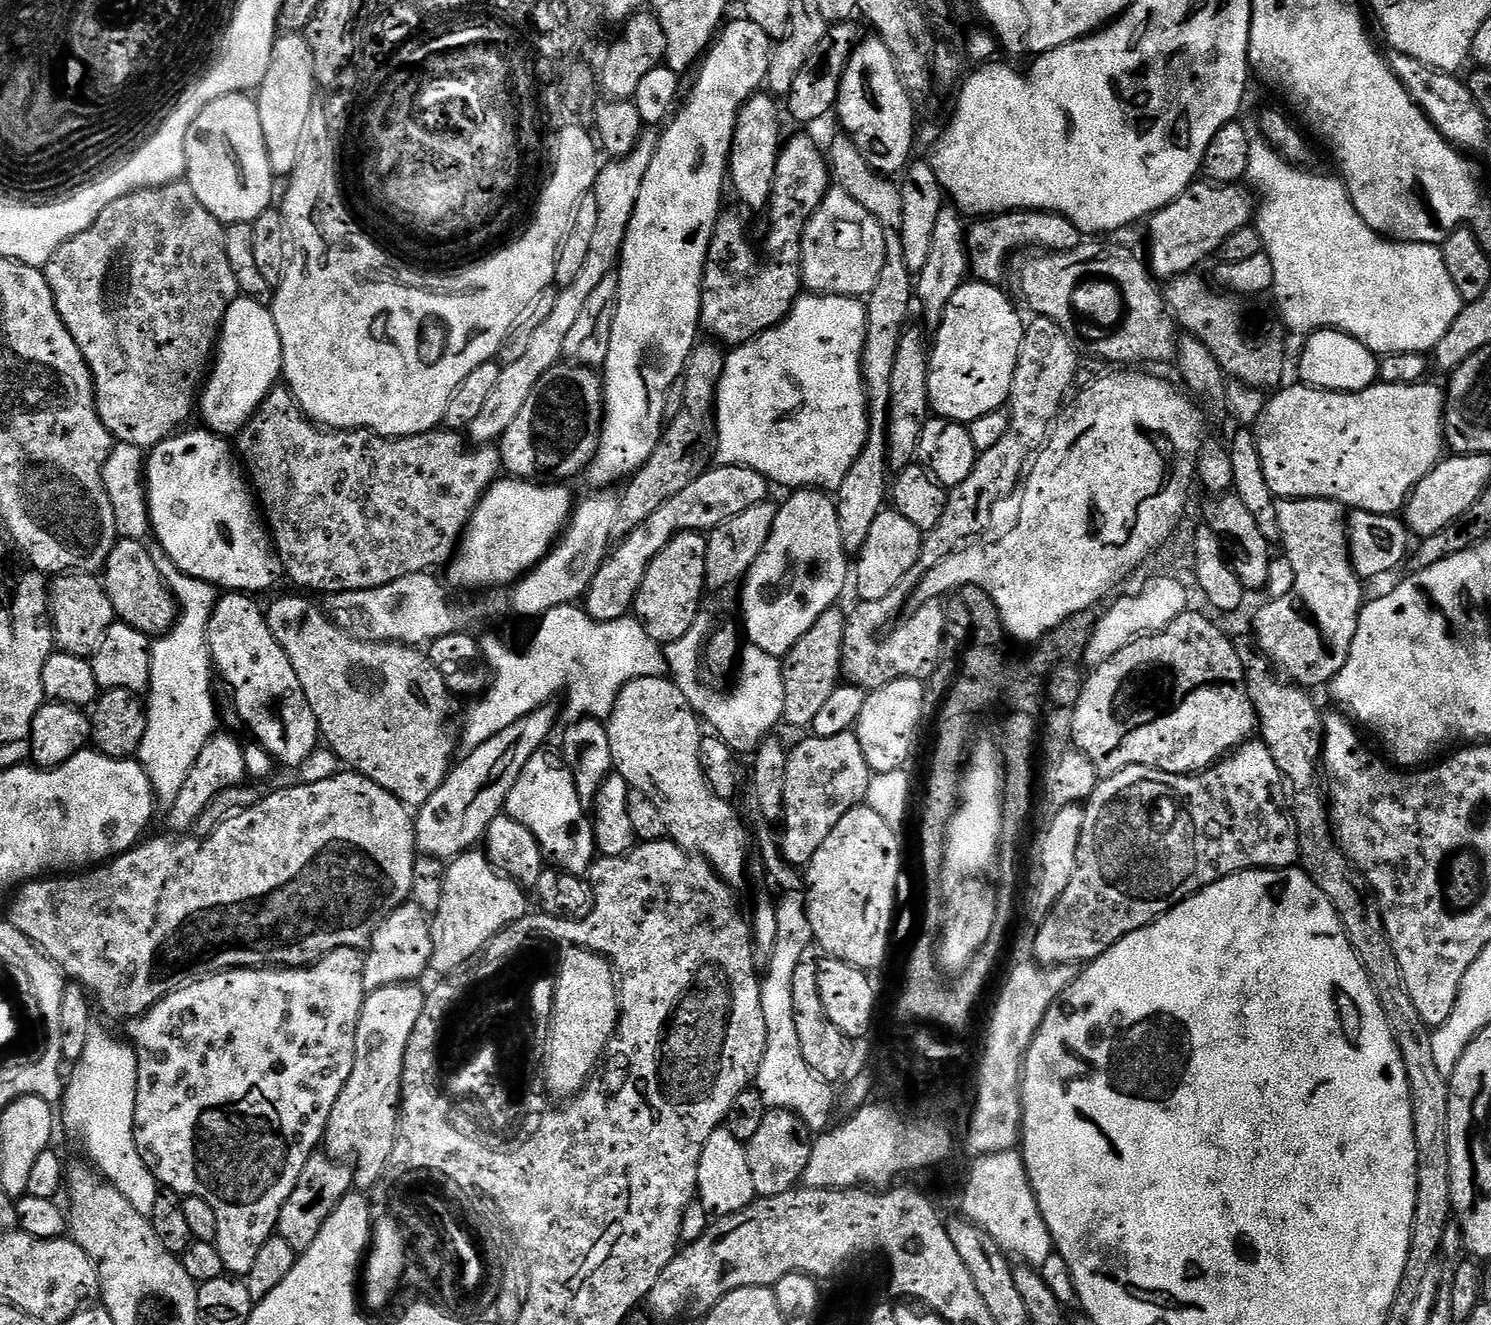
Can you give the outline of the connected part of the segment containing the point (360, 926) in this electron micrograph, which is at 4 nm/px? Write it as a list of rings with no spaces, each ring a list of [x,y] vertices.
[[[340,770],[337,776],[328,776],[325,780],[316,780],[313,784],[296,784],[293,788],[280,788],[277,792],[272,792],[268,797],[257,799],[254,806],[249,808],[241,808],[240,811],[232,813],[226,817],[209,836],[203,837],[199,842],[195,839],[184,840],[188,838],[180,838],[177,844],[172,844],[173,837],[156,836],[153,840],[145,839],[143,842],[137,843],[136,847],[131,848],[129,852],[119,853],[115,858],[109,859],[107,862],[93,867],[91,870],[81,871],[79,874],[64,874],[59,878],[37,878],[29,880],[20,885],[18,891],[11,897],[10,905],[12,909],[6,914],[6,920],[13,924],[18,930],[30,939],[41,952],[48,957],[64,974],[69,981],[81,984],[84,991],[88,993],[89,997],[98,1005],[108,1016],[113,1016],[116,1020],[121,1022],[127,1021],[133,1016],[143,1016],[144,1013],[149,1012],[153,1006],[158,1003],[164,996],[176,991],[177,988],[183,988],[185,984],[202,976],[207,976],[214,972],[227,972],[230,968],[262,968],[265,966],[283,966],[285,968],[302,968],[321,960],[326,954],[330,954],[339,948],[354,948],[357,950],[363,949],[369,943],[374,934],[374,930],[380,925],[380,921],[385,916],[389,916],[392,911],[398,906],[409,903],[412,892],[412,887],[416,884],[416,856],[418,857],[418,849],[416,847],[416,825],[414,823],[413,813],[410,811],[408,805],[403,804],[399,798],[394,794],[387,792],[382,786],[378,786],[378,782],[374,782],[370,778],[366,778],[362,774],[353,772],[351,770]]]

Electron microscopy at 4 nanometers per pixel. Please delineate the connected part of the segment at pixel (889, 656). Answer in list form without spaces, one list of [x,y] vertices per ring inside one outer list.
[[[1036,316],[1033,321],[1033,324],[1029,323],[1025,327],[1022,346],[1018,350],[1018,366],[1014,370],[1014,382],[1010,386],[1006,405],[1006,434],[998,438],[998,446],[990,446],[990,450],[979,453],[974,470],[970,470],[970,478],[949,491],[946,510],[938,521],[938,526],[934,526],[934,530],[930,530],[923,537],[918,562],[910,566],[906,578],[902,578],[902,582],[898,582],[898,586],[894,586],[894,590],[890,590],[886,598],[878,598],[878,602],[857,603],[857,608],[847,613],[840,662],[840,670],[847,683],[871,690],[902,678],[927,681],[939,666],[940,647],[946,637],[943,603],[919,605],[915,609],[916,616],[908,616],[889,632],[884,631],[887,630],[888,623],[899,614],[900,607],[919,588],[925,572],[930,571],[938,562],[946,560],[951,552],[957,551],[965,542],[971,541],[968,540],[971,536],[976,536],[983,530],[996,499],[1017,491],[1030,457],[1048,443],[1052,425],[1056,423],[1069,395],[1068,387],[1076,380],[1076,367],[1079,366],[1081,357],[1062,326],[1058,326],[1053,320],[1047,320],[1045,316]]]

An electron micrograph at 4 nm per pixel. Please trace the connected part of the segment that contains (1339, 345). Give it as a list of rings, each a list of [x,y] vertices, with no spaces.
[[[1321,328],[1307,337],[1300,352],[1299,379],[1309,388],[1321,388],[1331,392],[1361,392],[1377,383],[1380,361],[1358,338],[1340,332],[1336,328]]]

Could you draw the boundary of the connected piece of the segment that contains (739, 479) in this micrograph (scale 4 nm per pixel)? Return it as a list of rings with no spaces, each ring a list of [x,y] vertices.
[[[720,464],[709,467],[686,490],[674,494],[670,502],[662,502],[638,530],[623,537],[605,556],[598,574],[594,574],[592,585],[586,593],[586,611],[593,620],[620,620],[629,615],[630,609],[636,603],[636,595],[642,586],[644,572],[650,563],[674,538],[677,532],[709,533],[717,528],[726,518],[734,518],[734,514],[742,514],[746,506],[758,506],[769,495],[769,481],[764,479],[758,470],[747,468],[741,464]]]

